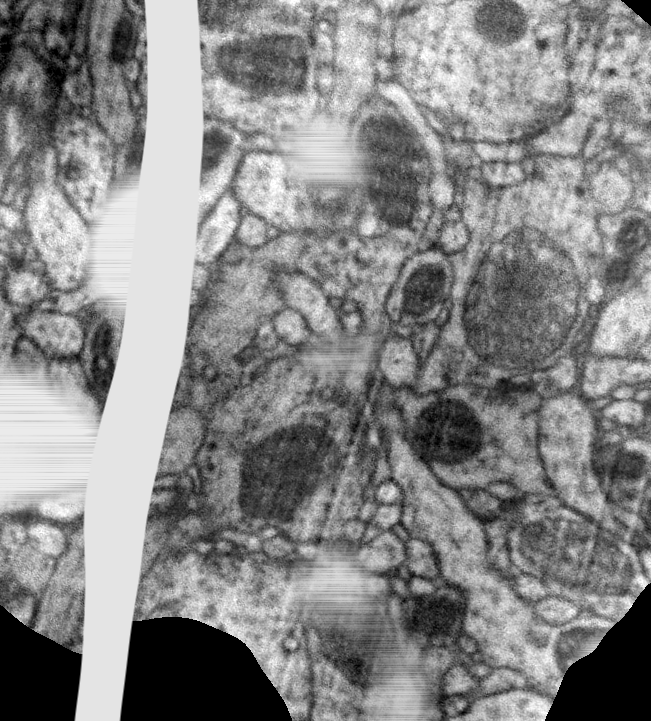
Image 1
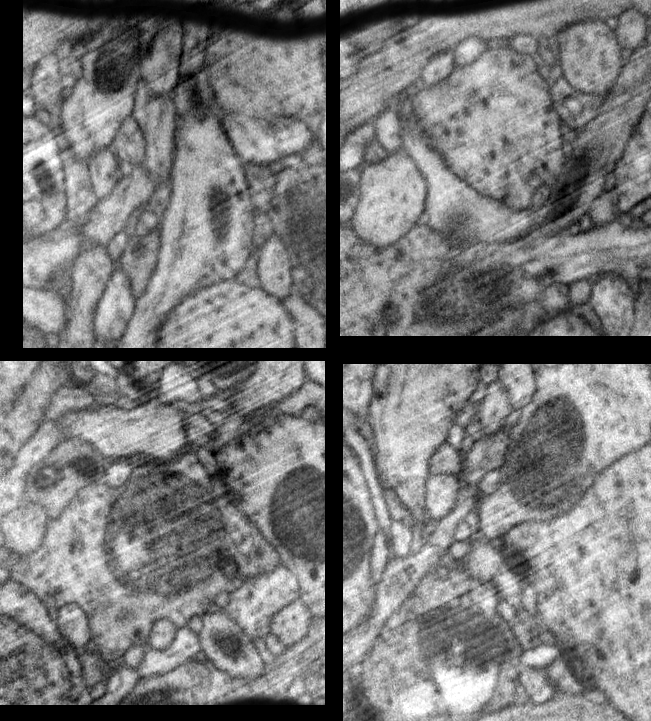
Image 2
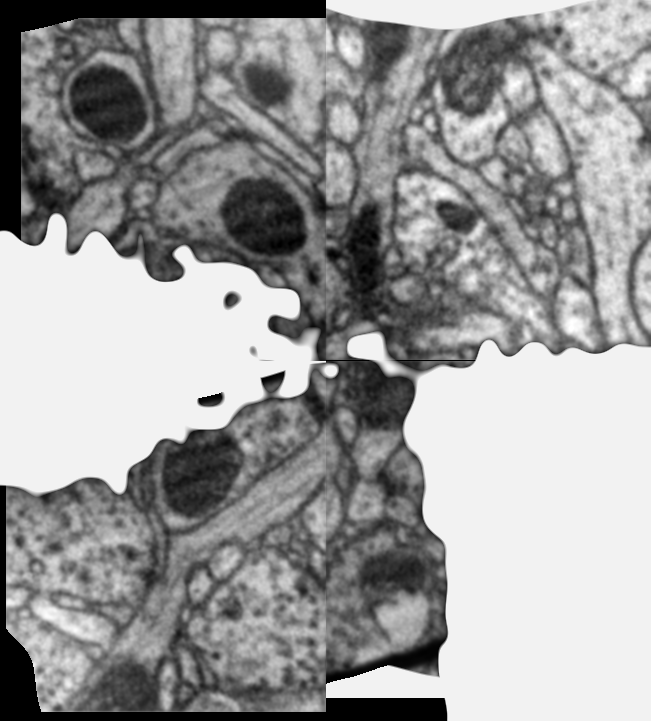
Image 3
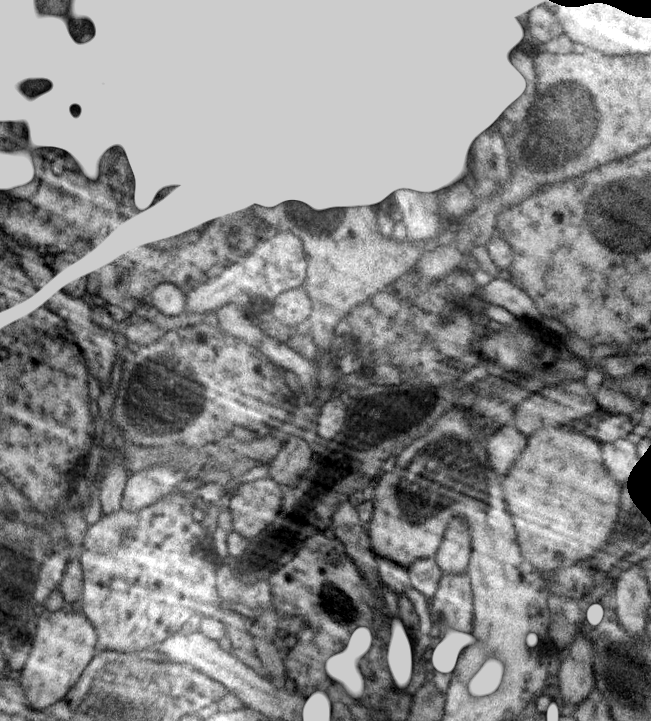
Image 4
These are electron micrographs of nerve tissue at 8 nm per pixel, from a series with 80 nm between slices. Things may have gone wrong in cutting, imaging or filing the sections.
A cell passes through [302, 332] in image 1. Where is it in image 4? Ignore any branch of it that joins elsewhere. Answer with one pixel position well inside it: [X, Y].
[332, 416]

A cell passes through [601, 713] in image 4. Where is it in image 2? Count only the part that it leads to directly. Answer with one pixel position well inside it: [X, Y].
[310, 330]

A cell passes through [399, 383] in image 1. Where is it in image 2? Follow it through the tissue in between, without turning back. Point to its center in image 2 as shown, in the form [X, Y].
[292, 624]

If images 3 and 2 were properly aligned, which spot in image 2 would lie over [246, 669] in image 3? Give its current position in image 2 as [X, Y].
[446, 157]

